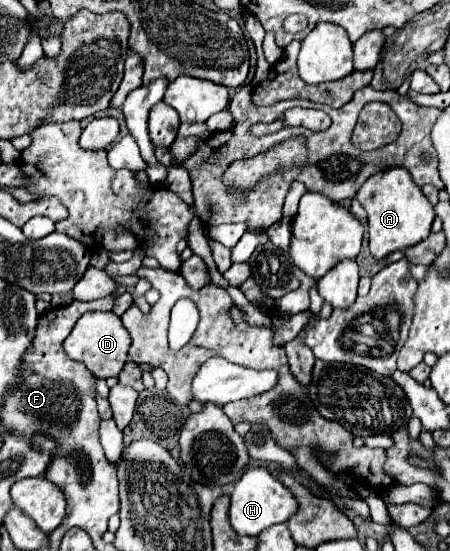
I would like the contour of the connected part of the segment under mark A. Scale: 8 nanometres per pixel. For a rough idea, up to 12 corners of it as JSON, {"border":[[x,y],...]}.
{"border":[[404,167],[356,193],[374,259],[430,235],[434,207]]}

